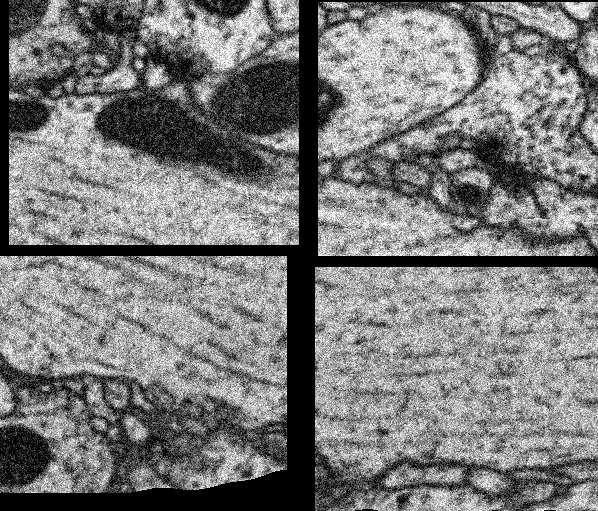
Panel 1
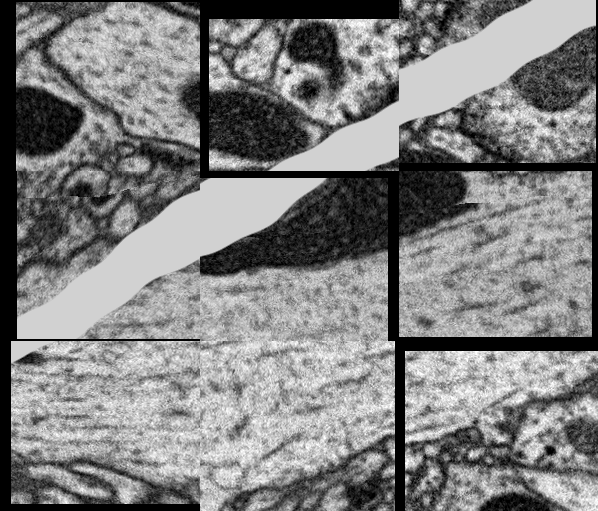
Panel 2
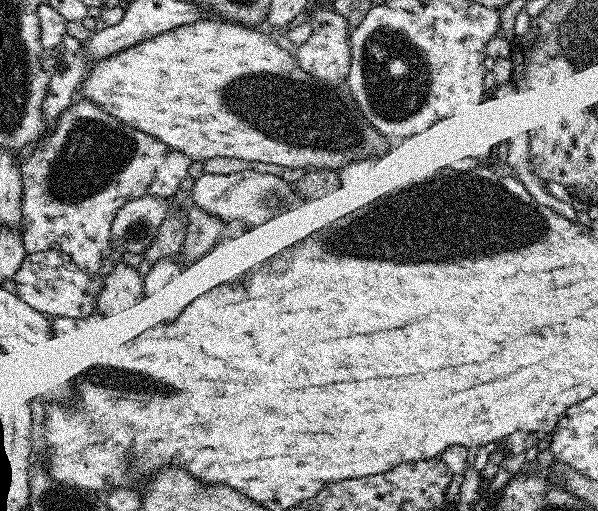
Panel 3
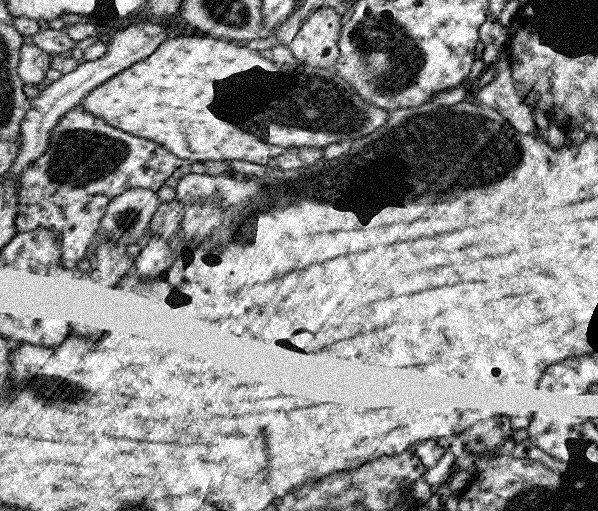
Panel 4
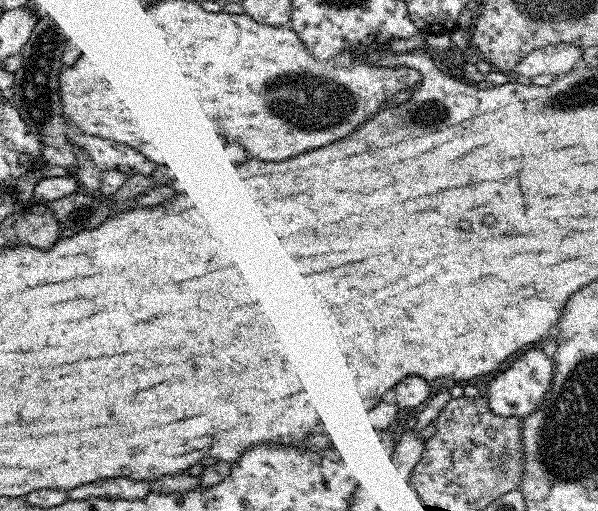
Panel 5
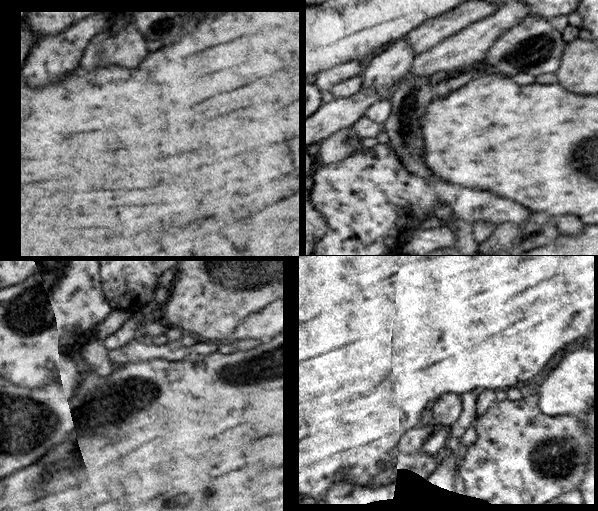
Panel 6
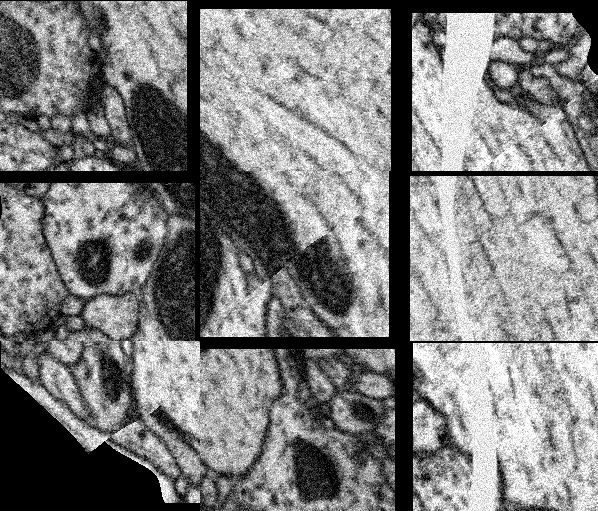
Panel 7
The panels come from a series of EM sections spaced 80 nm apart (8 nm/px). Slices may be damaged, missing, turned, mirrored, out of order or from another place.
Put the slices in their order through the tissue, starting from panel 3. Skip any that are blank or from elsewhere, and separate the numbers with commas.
3, 4, 2, 7, 1, 6, 5

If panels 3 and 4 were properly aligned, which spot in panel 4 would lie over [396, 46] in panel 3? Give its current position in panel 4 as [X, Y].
[386, 39]

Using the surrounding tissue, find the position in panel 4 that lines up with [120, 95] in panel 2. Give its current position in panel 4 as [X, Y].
[170, 123]

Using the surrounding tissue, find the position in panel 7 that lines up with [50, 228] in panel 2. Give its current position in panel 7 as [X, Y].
[431, 444]

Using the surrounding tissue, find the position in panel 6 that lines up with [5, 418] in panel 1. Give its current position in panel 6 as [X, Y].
[559, 419]

